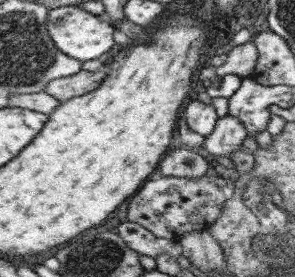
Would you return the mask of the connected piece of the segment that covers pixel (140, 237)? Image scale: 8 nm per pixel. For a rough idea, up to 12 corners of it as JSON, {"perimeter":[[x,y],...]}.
{"perimeter":[[125,221],[117,235],[136,253],[167,252],[175,259],[179,243],[156,238],[139,224]]}

